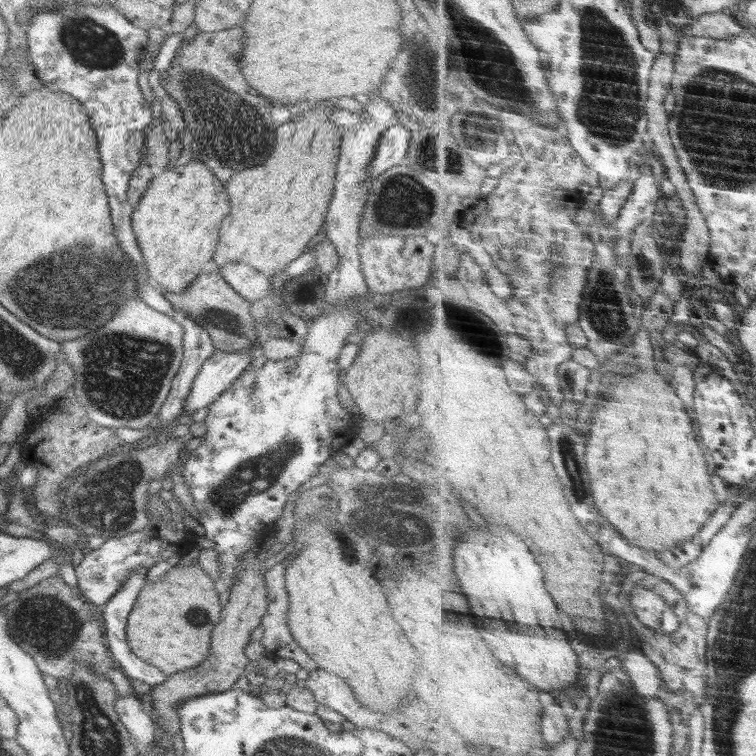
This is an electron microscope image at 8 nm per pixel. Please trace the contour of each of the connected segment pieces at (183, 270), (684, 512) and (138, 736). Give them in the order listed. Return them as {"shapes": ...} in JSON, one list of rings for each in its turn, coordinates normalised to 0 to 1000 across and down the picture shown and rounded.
{"shapes":[[[[258,206],[246,218],[238,218],[235,221],[228,221],[226,224],[216,224],[205,229],[202,237],[198,239],[190,259],[183,266],[183,272],[176,276],[173,283],[173,300],[177,306],[181,321],[184,323],[185,331],[193,344],[193,354],[196,354],[196,362],[198,368],[206,373],[208,381],[214,381],[220,388],[241,389],[249,380],[255,377],[255,370],[267,362],[267,353],[275,345],[282,344],[282,339],[288,323],[291,312],[291,300],[294,290],[304,280],[304,266],[303,259],[299,257],[299,247],[295,239],[288,238],[282,233],[280,226],[272,221],[272,212],[265,206]]],[[[869,491],[820,493],[812,496],[813,507],[806,513],[804,529],[799,529],[788,545],[786,577],[778,590],[778,619],[786,638],[786,656],[796,680],[835,717],[872,733],[923,709],[923,704],[939,690],[942,680],[952,672],[952,661],[942,638],[944,626],[937,619],[937,606],[923,585],[915,550],[910,548],[905,529],[897,524],[894,512]]],[[[156,918],[151,933],[160,956],[175,971],[176,979],[187,991],[209,983],[206,959],[198,951],[196,940],[189,938],[190,930],[192,926],[183,919],[160,921]]]]}

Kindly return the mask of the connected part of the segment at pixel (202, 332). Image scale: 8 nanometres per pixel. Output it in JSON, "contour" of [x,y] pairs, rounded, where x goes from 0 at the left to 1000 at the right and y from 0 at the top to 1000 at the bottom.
{"contour":[[[233,411],[230,423],[242,431],[243,458],[241,458],[242,475],[228,501],[220,532],[216,532],[212,545],[209,545],[209,565],[214,566],[214,578],[221,577],[230,556],[241,548],[245,529],[251,519],[254,505],[261,499],[265,485],[279,475],[284,466],[276,439],[259,429],[254,421],[249,421],[243,413]]]}

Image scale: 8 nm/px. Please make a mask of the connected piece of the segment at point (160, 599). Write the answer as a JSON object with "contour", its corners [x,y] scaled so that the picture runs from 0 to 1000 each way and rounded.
{"contour":[[[258,745],[243,750],[231,747],[209,767],[193,771],[169,815],[167,841],[173,861],[222,894],[262,881],[276,868],[279,839],[292,819],[290,779]]]}

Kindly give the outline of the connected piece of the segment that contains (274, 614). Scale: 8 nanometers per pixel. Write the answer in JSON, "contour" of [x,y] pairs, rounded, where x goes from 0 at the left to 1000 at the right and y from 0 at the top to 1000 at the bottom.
{"contour":[[[385,733],[380,741],[365,746],[351,757],[351,774],[353,780],[354,802],[349,815],[345,817],[345,825],[348,828],[348,843],[344,847],[344,852],[353,860],[357,876],[370,874],[374,870],[384,870],[390,873],[398,881],[407,888],[418,886],[422,881],[407,868],[403,860],[397,857],[397,853],[389,847],[386,837],[384,836],[380,824],[380,810],[382,806],[381,784],[377,776],[377,754],[384,749]]]}

